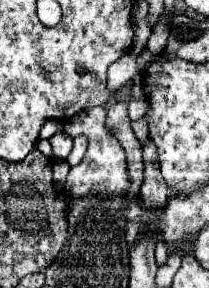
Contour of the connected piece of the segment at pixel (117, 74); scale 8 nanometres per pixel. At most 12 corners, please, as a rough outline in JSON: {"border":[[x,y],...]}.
{"border":[[125,54],[109,66],[107,88],[117,90],[135,78],[137,56]]}

